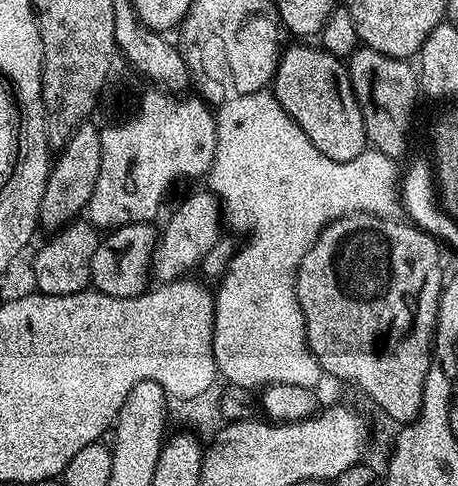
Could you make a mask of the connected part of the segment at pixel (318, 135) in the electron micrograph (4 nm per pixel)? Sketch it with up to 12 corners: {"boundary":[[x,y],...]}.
{"boundary":[[293,42],[273,97],[335,162],[366,151],[338,57]]}

